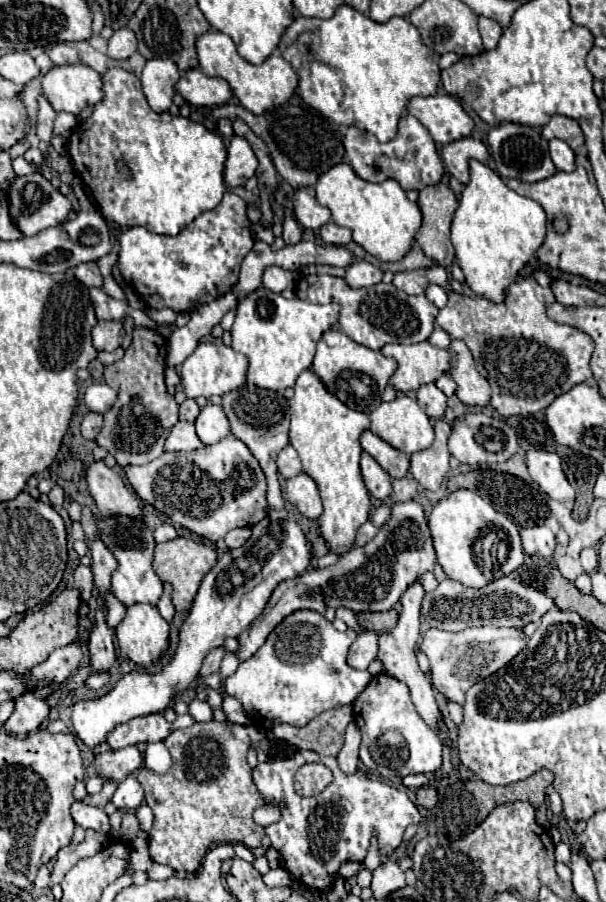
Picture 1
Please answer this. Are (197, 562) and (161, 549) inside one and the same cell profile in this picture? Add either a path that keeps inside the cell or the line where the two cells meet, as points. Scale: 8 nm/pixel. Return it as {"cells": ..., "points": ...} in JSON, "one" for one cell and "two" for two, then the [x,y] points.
{"cells":"one","points":[[193,566]]}

